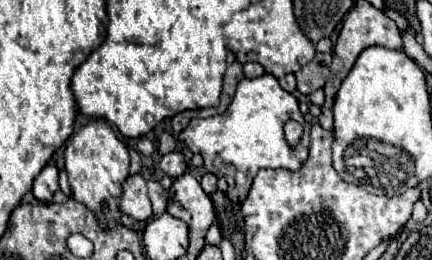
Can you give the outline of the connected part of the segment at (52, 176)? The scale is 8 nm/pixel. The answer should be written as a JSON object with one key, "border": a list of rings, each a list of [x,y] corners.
{"border":[[[46,165],[40,175],[34,179],[34,197],[38,201],[52,201],[52,195],[58,191],[58,169],[54,165]]]}

